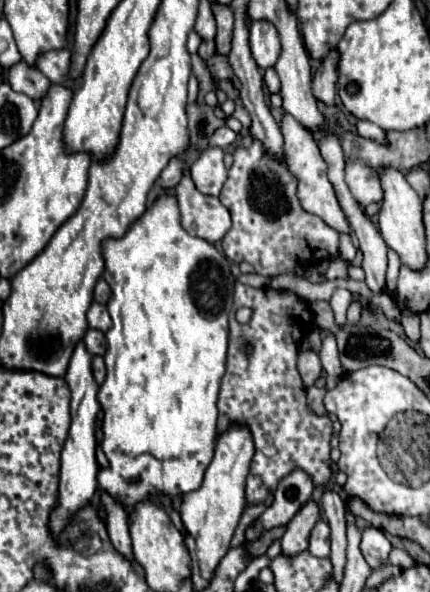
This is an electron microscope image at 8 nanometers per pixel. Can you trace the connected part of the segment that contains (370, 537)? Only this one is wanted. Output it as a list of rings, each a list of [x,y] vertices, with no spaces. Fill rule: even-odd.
[[[362,529],[362,543],[360,549],[372,569],[380,569],[382,565],[388,565],[388,555],[392,551],[392,545],[380,529]]]

